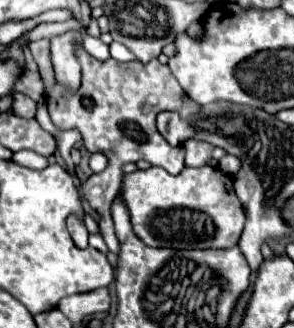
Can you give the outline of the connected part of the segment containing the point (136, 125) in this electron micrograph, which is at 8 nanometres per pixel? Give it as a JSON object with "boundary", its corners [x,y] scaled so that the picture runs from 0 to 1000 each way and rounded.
{"boundary":[[[276,162],[282,204],[282,253],[262,284],[207,271],[180,259],[153,284],[153,320],[173,369],[201,393],[262,393],[282,418],[296,460],[337,460],[364,473],[371,503],[364,527],[418,527],[412,503],[439,491],[493,485],[517,506],[554,509],[575,527],[609,527],[616,509],[684,509],[718,485],[724,442],[684,430],[636,430],[636,479],[622,448],[582,448],[548,405],[534,405],[527,357],[548,338],[616,338],[616,351],[650,351],[670,338],[670,314],[656,314],[609,265],[568,198],[548,198],[534,180],[507,192],[405,192],[391,180],[330,186],[296,162]]]}

